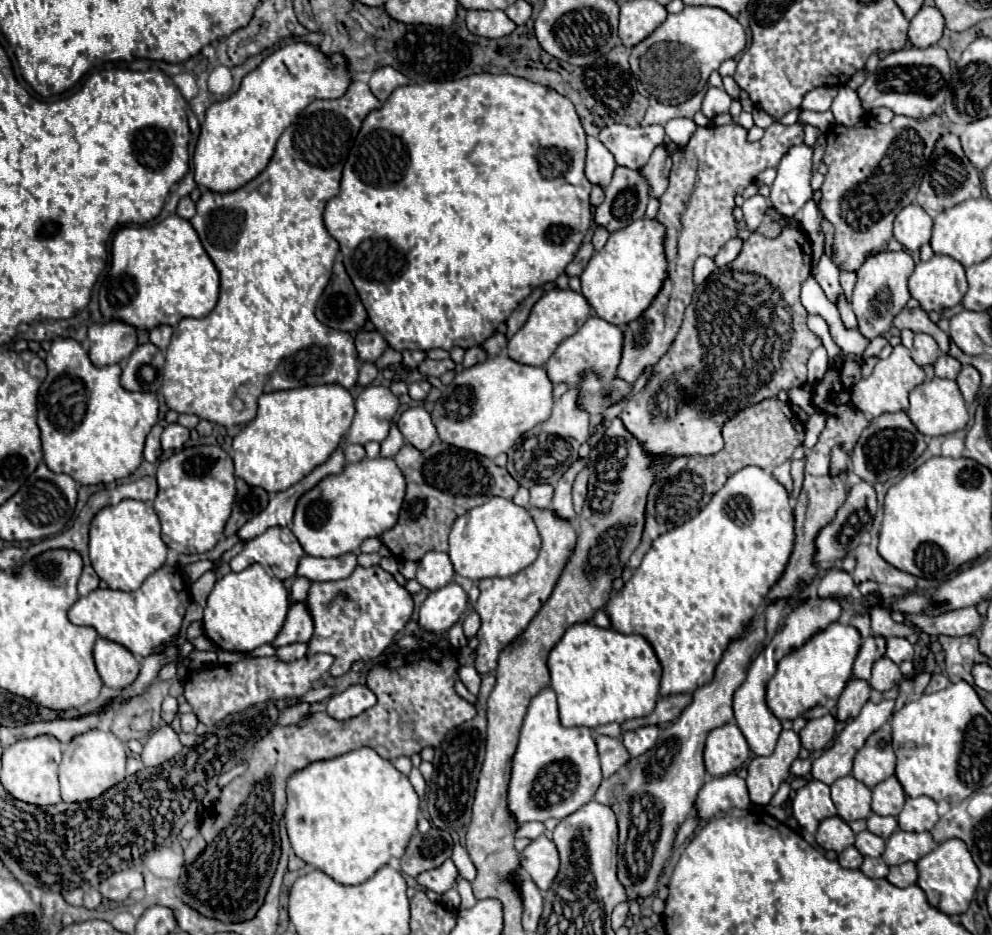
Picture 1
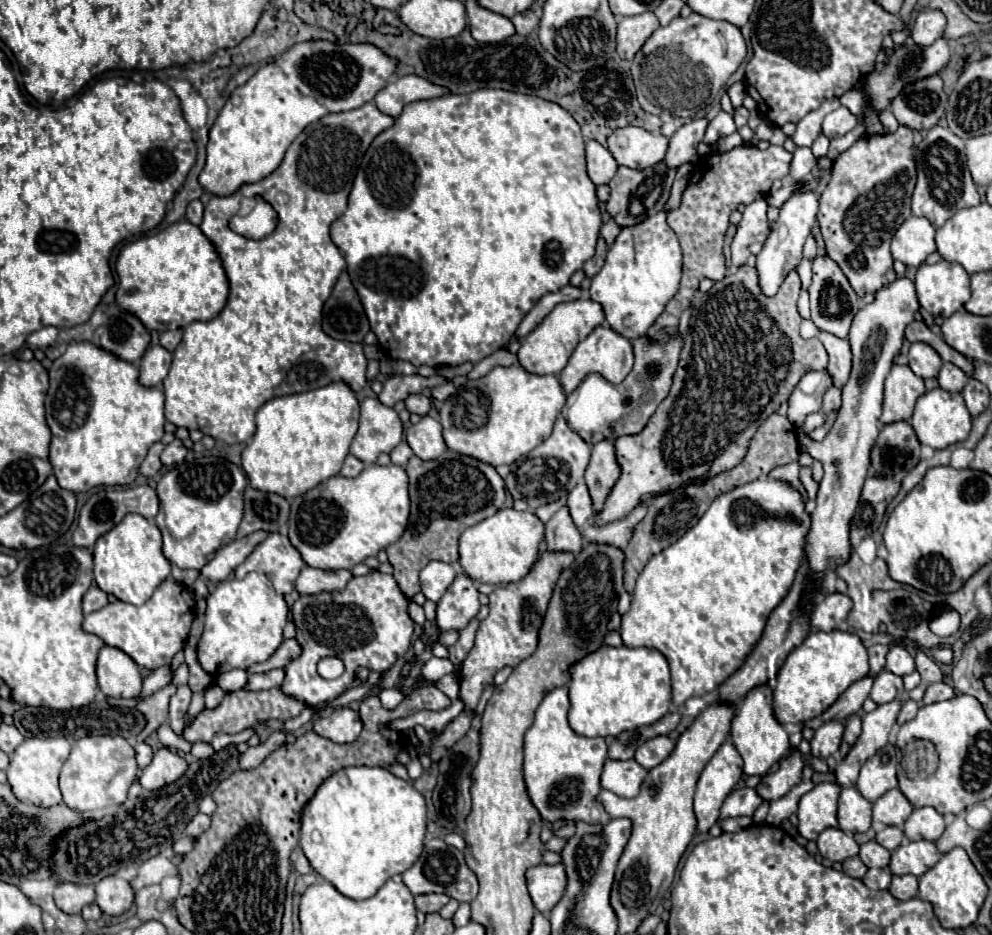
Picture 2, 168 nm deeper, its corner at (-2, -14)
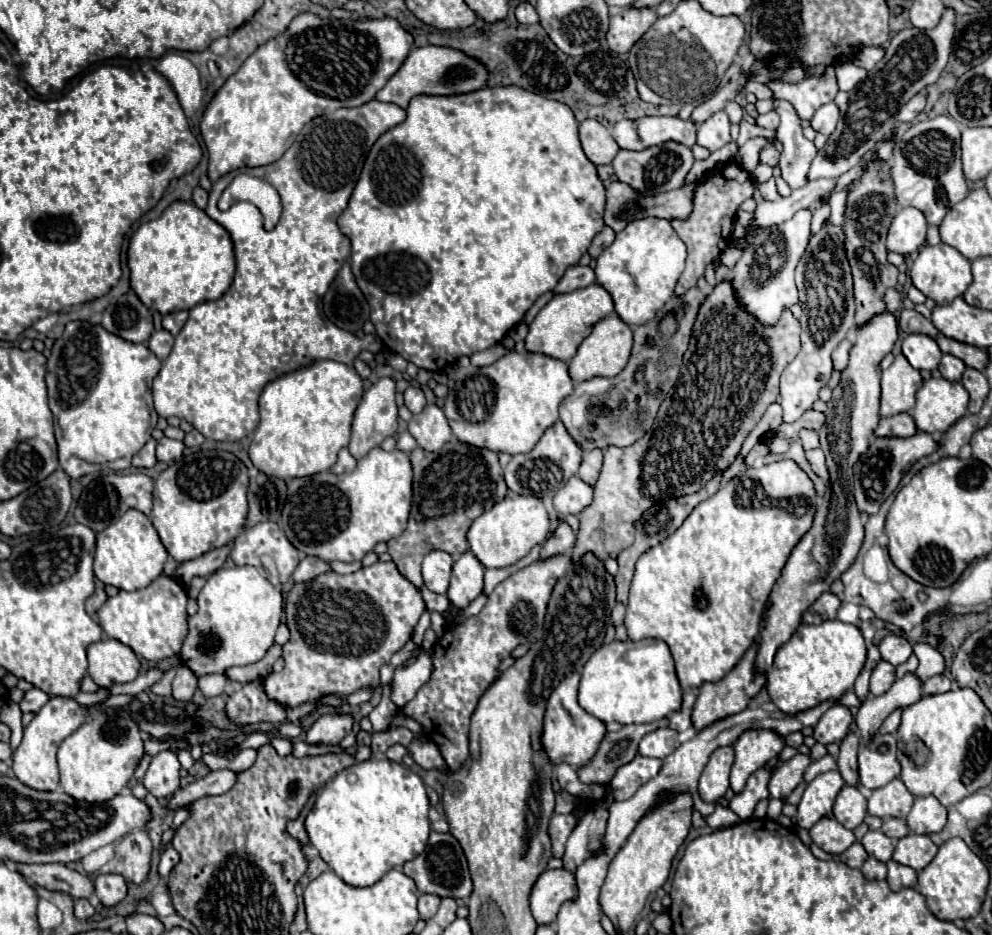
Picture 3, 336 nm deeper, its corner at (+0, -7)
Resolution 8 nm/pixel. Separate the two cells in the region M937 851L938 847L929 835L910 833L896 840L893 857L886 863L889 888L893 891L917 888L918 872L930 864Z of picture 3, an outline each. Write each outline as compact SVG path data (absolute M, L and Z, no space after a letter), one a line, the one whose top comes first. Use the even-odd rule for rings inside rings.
M910 833L896 840L892 859L899 864L914 868L918 873L930 864L937 851L938 847L931 841L929 835Z
M890 859L886 863L888 868L888 874L886 881L893 891L899 891L902 888L917 888L918 885L918 873L914 868L904 866Z

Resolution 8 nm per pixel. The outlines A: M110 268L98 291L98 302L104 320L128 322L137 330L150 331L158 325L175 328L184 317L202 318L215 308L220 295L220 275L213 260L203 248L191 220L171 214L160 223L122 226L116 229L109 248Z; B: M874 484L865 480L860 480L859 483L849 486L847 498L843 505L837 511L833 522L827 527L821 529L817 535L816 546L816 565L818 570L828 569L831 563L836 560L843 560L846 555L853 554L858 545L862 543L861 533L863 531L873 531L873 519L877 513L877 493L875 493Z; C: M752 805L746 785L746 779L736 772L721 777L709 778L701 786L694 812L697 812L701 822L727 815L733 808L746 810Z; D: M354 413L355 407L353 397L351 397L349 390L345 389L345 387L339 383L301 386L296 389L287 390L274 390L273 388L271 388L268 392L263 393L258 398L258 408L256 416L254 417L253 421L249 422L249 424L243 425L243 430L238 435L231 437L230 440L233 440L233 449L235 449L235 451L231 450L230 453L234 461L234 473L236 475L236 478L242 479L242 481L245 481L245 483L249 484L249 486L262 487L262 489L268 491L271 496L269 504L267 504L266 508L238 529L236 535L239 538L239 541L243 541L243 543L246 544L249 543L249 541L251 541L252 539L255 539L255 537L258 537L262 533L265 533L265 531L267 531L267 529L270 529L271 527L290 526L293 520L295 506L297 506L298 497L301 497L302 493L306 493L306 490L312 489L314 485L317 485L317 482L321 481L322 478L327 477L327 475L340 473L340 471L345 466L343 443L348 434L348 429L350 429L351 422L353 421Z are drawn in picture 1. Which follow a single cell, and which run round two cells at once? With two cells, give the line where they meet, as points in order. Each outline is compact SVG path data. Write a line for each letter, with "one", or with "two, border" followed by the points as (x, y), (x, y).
A: one
B: one
C: one
D: two, border (342, 445), (325, 462), (303, 478), (285, 490), (280, 490), (271, 495)

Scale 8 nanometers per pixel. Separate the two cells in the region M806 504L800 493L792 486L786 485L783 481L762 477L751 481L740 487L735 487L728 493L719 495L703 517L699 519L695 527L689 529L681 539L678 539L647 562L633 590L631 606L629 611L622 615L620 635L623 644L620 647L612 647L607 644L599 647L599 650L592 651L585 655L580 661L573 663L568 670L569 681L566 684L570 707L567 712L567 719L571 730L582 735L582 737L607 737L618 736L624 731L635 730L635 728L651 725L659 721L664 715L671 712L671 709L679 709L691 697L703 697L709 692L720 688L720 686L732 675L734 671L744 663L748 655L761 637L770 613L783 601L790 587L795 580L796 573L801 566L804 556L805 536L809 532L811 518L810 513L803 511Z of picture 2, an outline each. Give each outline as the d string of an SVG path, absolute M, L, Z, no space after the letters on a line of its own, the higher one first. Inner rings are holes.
M762 477L756 481L751 481L751 483L740 485L740 487L735 487L735 489L728 493L719 495L711 503L711 506L705 511L705 514L699 519L695 527L689 529L673 545L669 545L661 553L655 554L647 562L643 571L641 571L635 584L635 590L633 590L633 594L631 595L630 609L622 615L620 635L625 646L629 648L650 647L657 649L667 659L670 667L671 701L673 708L679 709L691 697L703 697L703 695L720 688L727 678L744 663L747 656L755 648L756 643L759 642L770 613L789 593L799 566L801 566L801 562L805 558L804 542L805 536L810 529L811 518L809 511L805 513L803 507L806 508L806 504L802 500L800 493L794 487L783 483L783 481Z
M607 644L585 655L580 661L573 663L568 670L569 681L566 684L570 707L567 719L571 730L582 737L618 736L624 731L651 725L659 721L673 709L671 701L670 667L657 649L650 647L629 648L625 644L612 647Z

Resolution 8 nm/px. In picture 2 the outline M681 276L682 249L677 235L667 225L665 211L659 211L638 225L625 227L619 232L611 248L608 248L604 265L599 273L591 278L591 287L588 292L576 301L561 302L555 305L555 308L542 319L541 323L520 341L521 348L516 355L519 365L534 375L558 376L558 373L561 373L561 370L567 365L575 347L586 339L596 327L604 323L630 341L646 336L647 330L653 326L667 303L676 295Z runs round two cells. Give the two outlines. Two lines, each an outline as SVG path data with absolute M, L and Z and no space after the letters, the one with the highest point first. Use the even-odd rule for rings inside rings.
M659 211L651 218L633 227L625 227L608 248L602 269L591 278L591 287L586 295L603 309L604 322L613 331L623 335L630 341L646 336L647 330L653 326L655 320L663 313L667 303L676 295L682 276L682 249L677 235L673 233L666 222L666 212Z
M586 294L576 301L558 303L529 335L520 341L521 348L516 355L519 365L534 375L558 376L558 373L561 373L561 370L567 365L575 347L586 339L596 327L604 324L604 320L601 305Z

